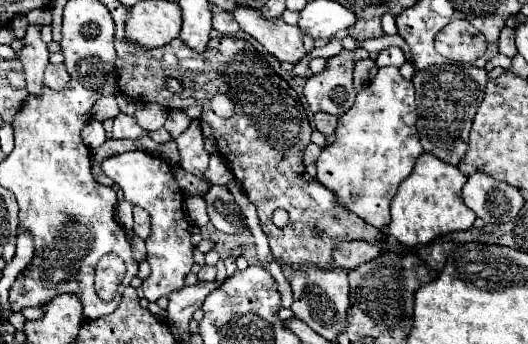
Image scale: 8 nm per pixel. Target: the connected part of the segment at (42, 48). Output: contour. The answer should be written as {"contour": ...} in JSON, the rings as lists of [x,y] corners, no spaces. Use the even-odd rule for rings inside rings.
{"contour":[[[28,24],[26,28],[26,44],[18,52],[18,60],[24,64],[24,76],[26,76],[26,90],[34,96],[40,96],[40,90],[44,88],[44,68],[48,64],[48,50],[46,44],[40,38],[40,24]]]}

